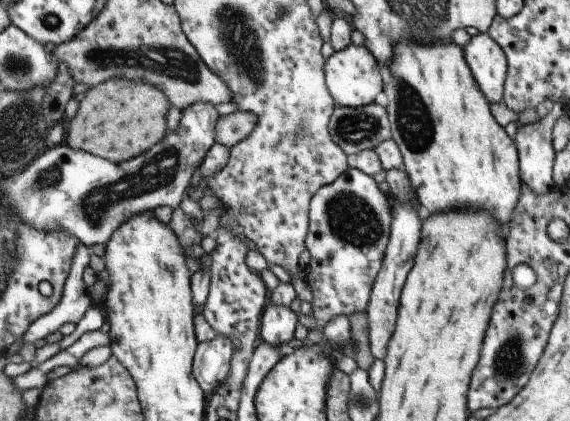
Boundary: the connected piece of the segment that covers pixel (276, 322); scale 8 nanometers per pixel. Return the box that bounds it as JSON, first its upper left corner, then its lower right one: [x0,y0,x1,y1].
[259,301,297,346]

